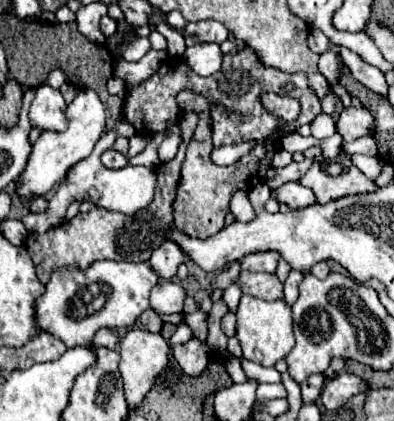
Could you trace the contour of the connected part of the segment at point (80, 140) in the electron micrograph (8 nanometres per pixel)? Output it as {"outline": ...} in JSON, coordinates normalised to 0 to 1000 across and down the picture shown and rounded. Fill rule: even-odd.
{"outline":[[[208,211],[188,230],[188,240],[168,254],[168,283],[173,283],[173,306],[162,316],[157,311],[112,311],[96,325],[96,335],[86,340],[71,392],[41,435],[41,468],[46,473],[76,477],[86,468],[117,463],[137,439],[147,439],[162,425],[168,406],[188,387],[198,387],[203,378],[213,378],[234,363],[244,335],[264,316],[264,287],[269,287],[264,249],[254,245],[249,226],[234,211]]]}

